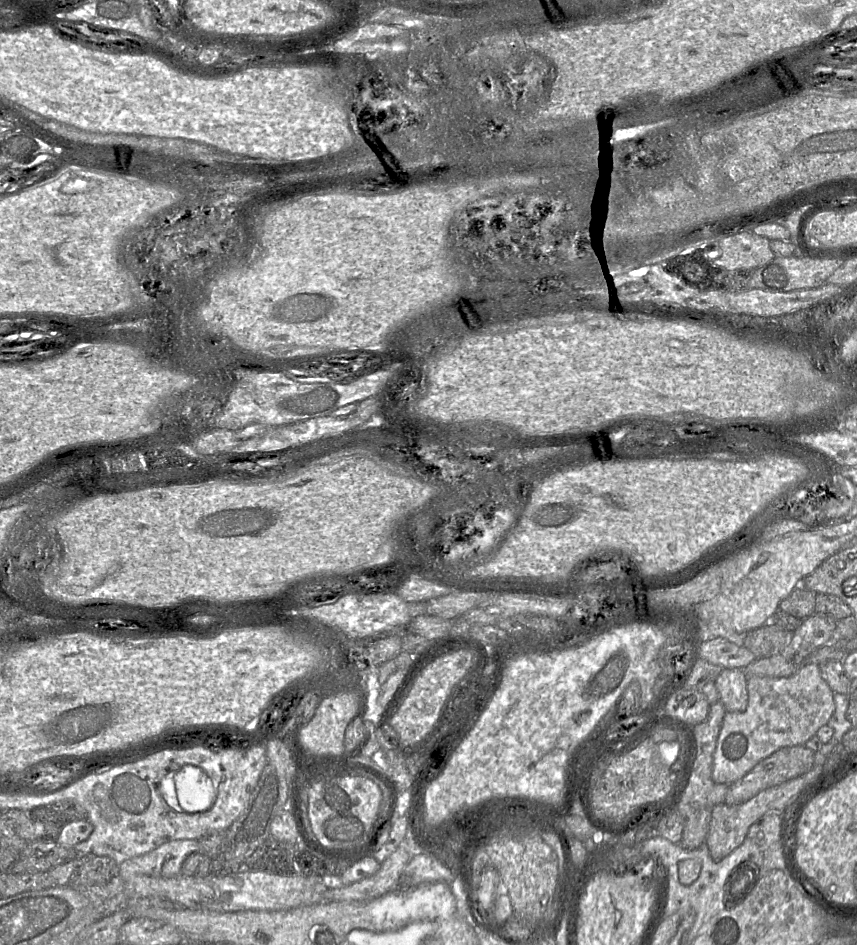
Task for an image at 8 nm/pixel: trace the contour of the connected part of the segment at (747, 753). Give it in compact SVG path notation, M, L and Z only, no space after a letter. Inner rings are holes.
M811 662L804 663L797 672L787 677L765 677L765 676L748 676L747 679L747 692L748 692L748 702L747 707L742 712L729 712L725 713L722 727L718 736L716 749L713 756L713 770L712 779L714 783L721 783L726 785L731 785L746 774L748 774L759 762L766 759L774 752L781 748L789 746L804 745L810 738L816 735L816 732L820 727L826 725L835 711L834 703L834 692L830 689L828 684L823 680L820 674L819 665Z

